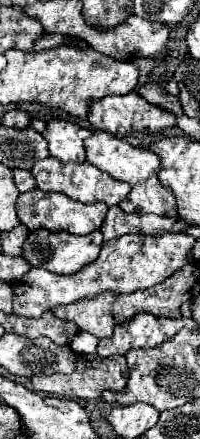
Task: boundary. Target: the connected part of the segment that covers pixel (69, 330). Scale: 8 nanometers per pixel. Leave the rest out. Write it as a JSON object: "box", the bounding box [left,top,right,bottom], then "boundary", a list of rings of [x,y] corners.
{"box":[25,312,79,344],"boundary":[[[45,312],[41,318],[37,318],[33,324],[25,326],[25,336],[27,338],[37,338],[37,336],[47,336],[55,344],[69,344],[73,336],[79,332],[75,322],[65,322],[55,318],[51,312]]]}

